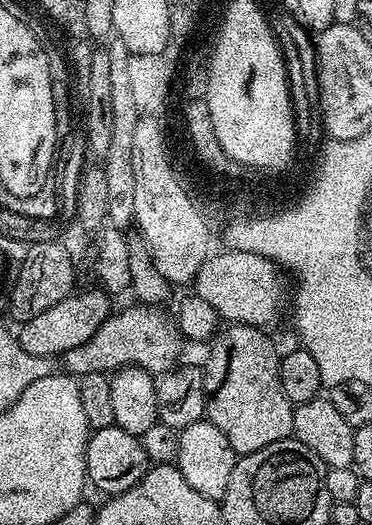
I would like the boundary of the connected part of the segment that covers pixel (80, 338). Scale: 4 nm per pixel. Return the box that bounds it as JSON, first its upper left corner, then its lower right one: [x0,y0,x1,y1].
[18,286,114,358]

